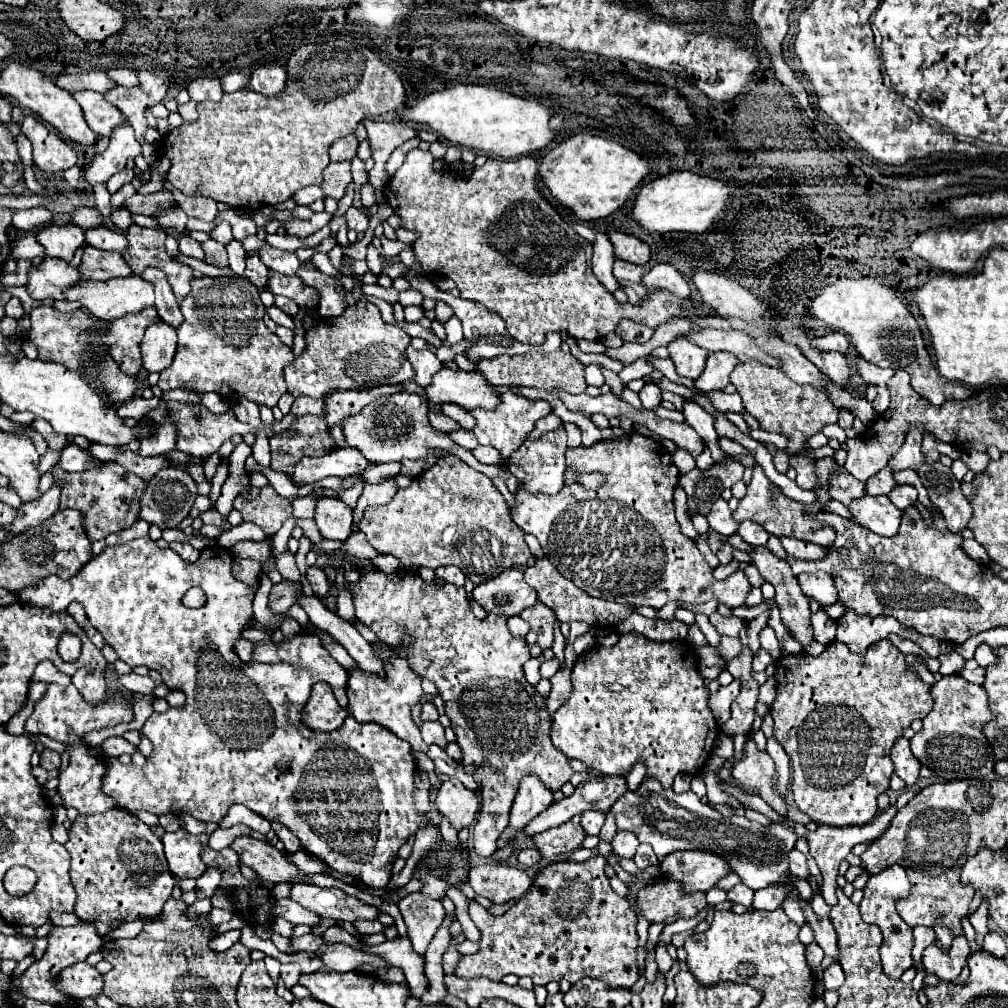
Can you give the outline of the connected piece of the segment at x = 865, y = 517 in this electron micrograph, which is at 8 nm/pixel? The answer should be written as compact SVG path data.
M864 496L854 500L850 506L852 518L880 536L896 536L902 510L892 504L888 496Z

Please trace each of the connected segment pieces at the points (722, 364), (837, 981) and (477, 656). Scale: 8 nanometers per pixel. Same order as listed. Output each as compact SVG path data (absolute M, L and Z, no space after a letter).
M712 352L706 360L704 374L694 380L694 386L702 392L706 390L724 390L730 382L730 372L736 368L738 358L728 352Z
M834 962L830 968L824 970L824 986L826 990L838 990L844 982L844 970L838 962Z
M370 570L362 576L358 584L352 584L356 616L364 622L380 640L390 646L400 646L402 634L412 634L414 644L408 650L408 664L422 678L430 678L438 694L444 700L446 716L452 722L452 730L462 748L462 764L468 774L472 774L480 782L480 798L482 808L478 814L478 822L472 828L474 852L478 856L490 856L496 850L496 840L500 832L508 824L508 814L518 792L518 784L524 776L538 776L542 784L556 792L570 780L574 770L570 768L570 758L564 758L560 750L552 746L550 726L552 718L546 708L546 698L524 678L524 662L530 660L530 646L524 636L514 636L502 614L488 614L484 620L478 620L466 600L466 592L462 586L444 582L444 584L424 584L422 578L414 572L398 570L394 574L384 574L378 570Z

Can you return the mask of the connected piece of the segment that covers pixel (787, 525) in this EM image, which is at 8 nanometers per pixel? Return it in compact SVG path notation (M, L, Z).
M820 458L820 460L814 460L814 464L816 464L816 478L820 482L816 486L816 490L812 490L816 494L814 504L802 504L802 502L788 498L776 484L770 482L770 478L764 474L762 466L756 464L754 474L752 474L752 482L748 484L748 494L740 500L738 508L732 512L734 520L738 520L738 522L754 520L774 536L790 536L790 538L798 538L798 540L812 542L818 546L830 546L836 538L836 534L834 534L836 530L832 530L832 526L824 526L822 522L818 522L816 514L824 512L824 504L832 500L828 494L828 478L832 478L832 474L838 470L838 464L834 458Z

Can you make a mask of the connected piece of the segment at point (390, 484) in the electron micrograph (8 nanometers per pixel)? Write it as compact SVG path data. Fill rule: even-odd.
M388 478L382 484L366 484L362 496L358 498L358 504L354 508L354 522L360 520L360 516L364 514L366 506L374 506L374 504L388 504L388 500L392 500L392 496L396 494L396 484L392 478Z

